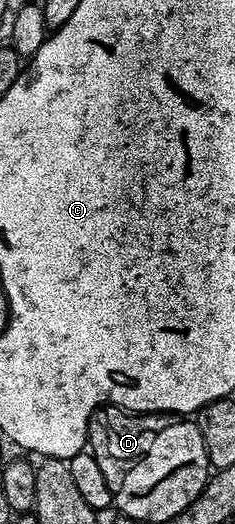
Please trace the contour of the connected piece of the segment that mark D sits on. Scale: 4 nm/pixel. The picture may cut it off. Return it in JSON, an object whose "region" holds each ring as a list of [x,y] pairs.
{"region":[[[106,404],[94,409],[87,420],[87,445],[97,459],[97,467],[101,467],[101,475],[105,475],[105,483],[109,483],[112,498],[121,494],[131,472],[152,456],[155,441],[167,429],[188,425],[191,420],[190,416],[178,413],[136,413],[118,405]]]}

